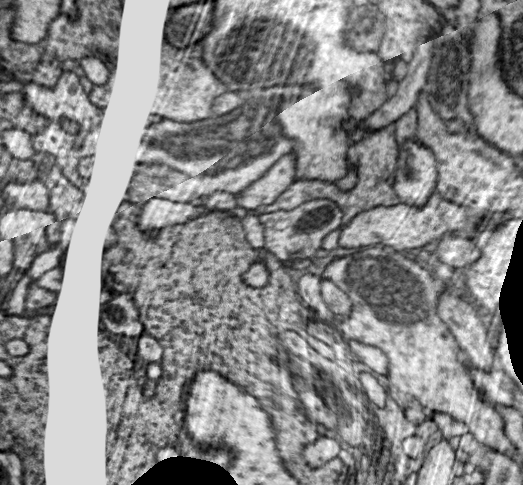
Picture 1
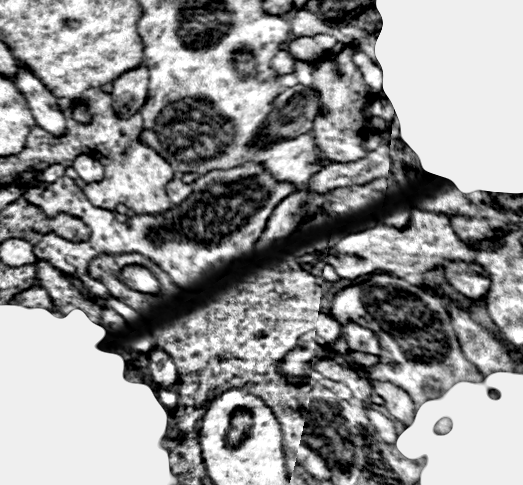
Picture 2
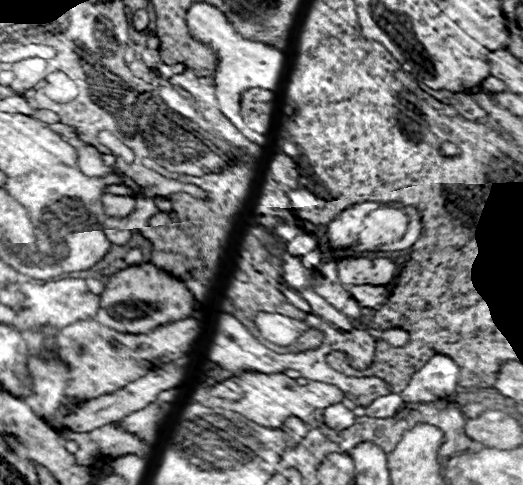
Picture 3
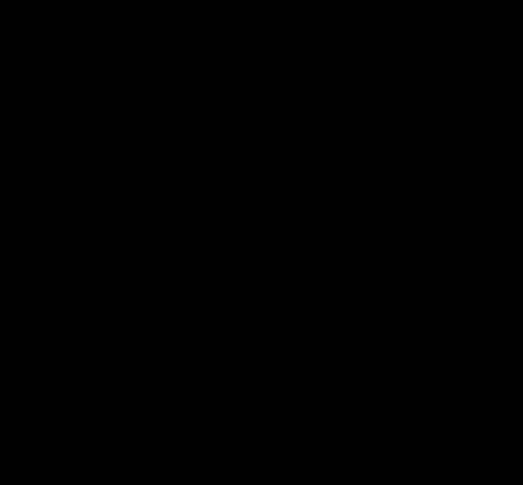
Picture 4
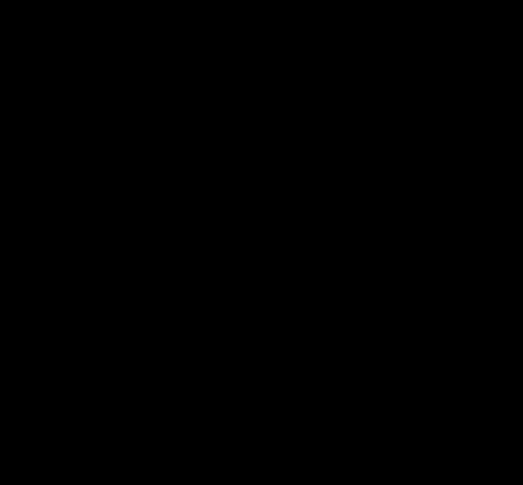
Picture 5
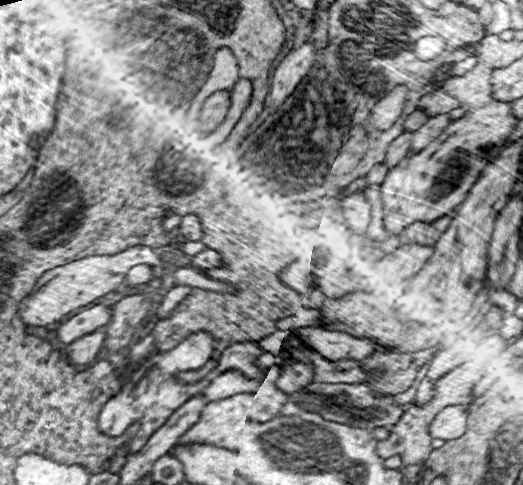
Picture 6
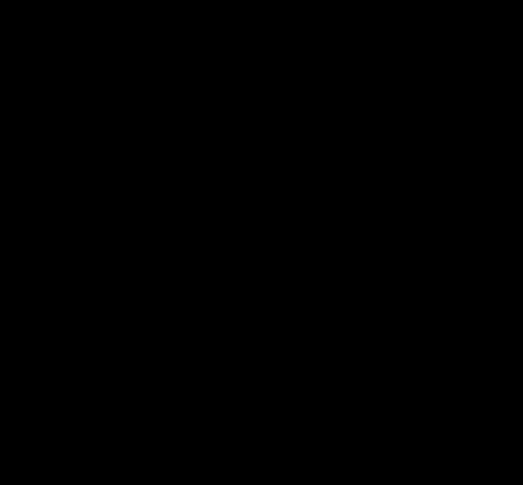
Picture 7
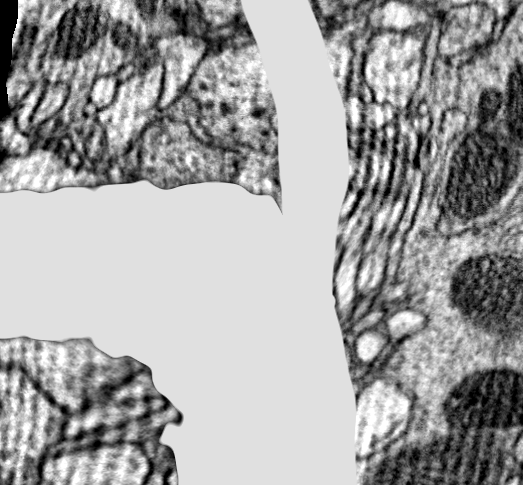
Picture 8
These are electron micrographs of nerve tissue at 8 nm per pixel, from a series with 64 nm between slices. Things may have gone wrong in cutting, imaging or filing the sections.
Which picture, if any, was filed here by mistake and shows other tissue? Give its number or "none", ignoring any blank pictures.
none

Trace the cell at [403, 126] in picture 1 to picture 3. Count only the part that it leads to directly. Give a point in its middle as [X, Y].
[49, 380]

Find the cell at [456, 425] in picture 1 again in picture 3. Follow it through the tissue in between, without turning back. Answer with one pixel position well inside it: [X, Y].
[13, 104]

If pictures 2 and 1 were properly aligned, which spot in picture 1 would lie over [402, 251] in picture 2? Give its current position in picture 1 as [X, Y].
[408, 230]

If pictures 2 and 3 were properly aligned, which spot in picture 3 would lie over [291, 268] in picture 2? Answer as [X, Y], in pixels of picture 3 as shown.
[157, 251]

